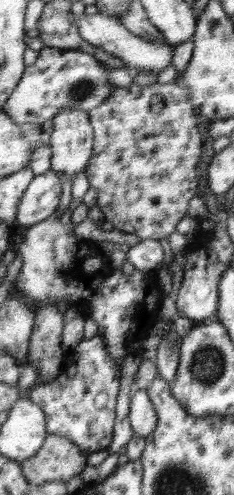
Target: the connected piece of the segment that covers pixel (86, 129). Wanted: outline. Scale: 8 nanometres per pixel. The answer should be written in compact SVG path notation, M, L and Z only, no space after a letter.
M62 109L54 117L53 125L49 138L52 150L50 170L72 179L79 172L85 172L93 156L96 138L92 120L85 111Z

